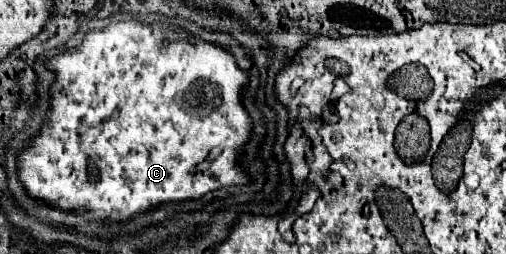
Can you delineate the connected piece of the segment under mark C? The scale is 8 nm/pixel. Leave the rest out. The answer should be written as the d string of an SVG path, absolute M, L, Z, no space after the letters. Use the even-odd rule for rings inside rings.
M111 22L103 30L91 32L85 36L83 44L77 50L69 50L61 56L55 56L51 62L47 62L51 70L57 74L57 82L53 88L53 100L51 100L51 112L47 114L47 122L37 138L31 140L31 144L19 152L19 180L25 184L29 196L41 198L49 202L51 206L67 208L67 210L87 210L87 216L91 220L127 220L133 214L145 212L151 206L157 206L161 202L177 202L187 198L201 198L209 190L217 190L221 186L229 184L247 184L247 176L243 176L237 170L237 156L241 154L243 144L249 138L251 132L251 118L243 110L239 100L239 90L247 84L247 72L239 70L233 56L215 46L201 40L191 42L161 42L155 38L153 28L139 24L139 22ZM217 146L217 158L207 166L201 166L207 160L207 154L211 154Z

